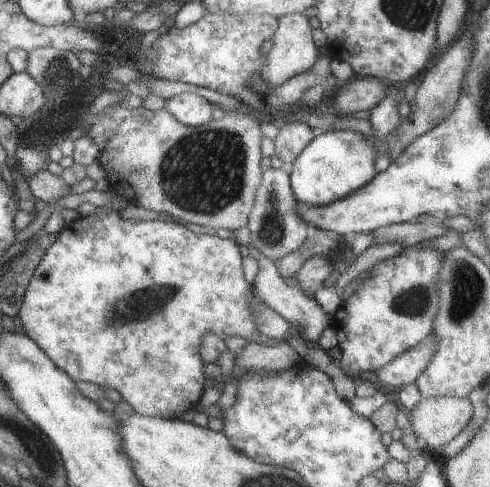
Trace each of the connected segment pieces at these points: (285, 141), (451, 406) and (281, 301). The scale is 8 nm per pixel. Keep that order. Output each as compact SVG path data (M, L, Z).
M298 121L286 123L274 140L274 154L286 165L290 165L317 134L318 132L307 124Z
M444 395L421 397L411 411L406 411L413 432L432 451L455 439L469 425L472 412L468 397Z
M260 256L258 263L257 277L252 284L255 296L265 305L272 307L276 314L285 318L290 324L298 326L300 332L302 332L310 344L315 345L323 330L328 326L332 326L332 318L328 321L328 318L326 318L327 314L315 301L315 298L308 298L299 286L296 288L294 286L288 286L284 279L281 278L274 262L268 257Z

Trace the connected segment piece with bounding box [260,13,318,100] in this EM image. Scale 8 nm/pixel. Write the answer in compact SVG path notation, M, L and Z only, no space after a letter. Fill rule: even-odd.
M288 13L278 18L277 29L271 36L274 43L268 54L265 56L265 65L260 73L260 76L263 78L264 82L266 82L266 86L268 87L266 95L262 96L263 100L273 89L284 84L284 82L292 78L292 76L308 71L313 67L313 64L317 59L318 48L314 45L314 41L312 41L312 30L313 28L310 27L310 23L308 23L308 17L306 17L304 13Z

